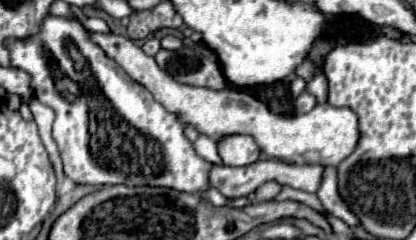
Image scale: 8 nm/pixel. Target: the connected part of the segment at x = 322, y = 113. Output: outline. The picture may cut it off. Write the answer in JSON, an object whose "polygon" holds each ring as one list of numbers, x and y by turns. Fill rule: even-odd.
{"polygon":[[89,32,91,42,95,42,103,52,113,58,135,82,143,84,155,100,165,106,165,110,175,112,185,124,195,126,201,134,219,140,229,134,249,134,255,138,259,148,269,156,283,162,295,164,323,164,323,166,339,166,343,158,355,152,359,142,359,118,351,108,335,108,329,102,317,104,311,112,301,116,279,116,267,110,263,102,253,98,251,94,235,88,211,90,203,86,183,86,175,82,169,74,159,70,157,62,147,56,135,40,127,36,119,36,115,32]]}

